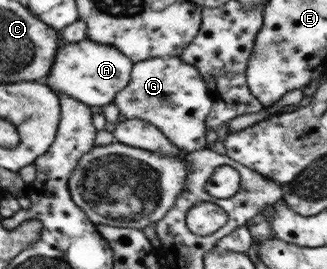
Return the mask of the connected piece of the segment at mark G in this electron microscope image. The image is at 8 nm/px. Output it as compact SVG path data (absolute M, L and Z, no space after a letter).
M154 57L133 63L131 77L128 84L116 93L113 103L116 104L120 116L124 118L141 118L150 125L154 125L164 136L184 153L191 153L195 150L208 148L206 146L206 123L208 113L211 111L214 100L210 88L195 66L186 64L180 57Z

